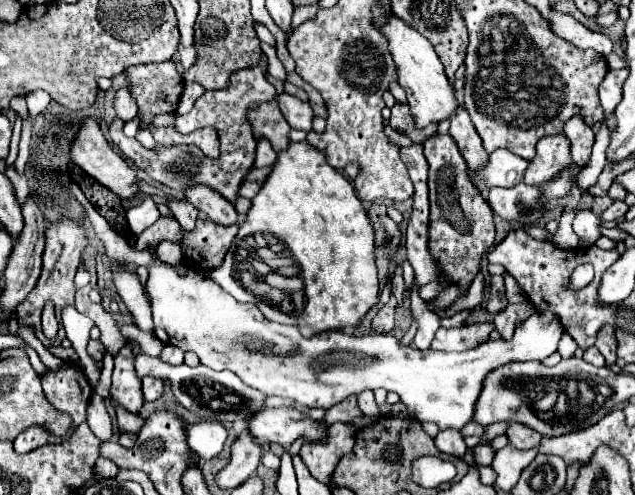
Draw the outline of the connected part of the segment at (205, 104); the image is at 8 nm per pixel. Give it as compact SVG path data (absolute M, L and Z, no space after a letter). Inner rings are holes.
M259 64L257 68L239 70L237 74L231 76L231 86L227 86L223 90L215 90L215 92L205 92L195 102L195 106L189 114L177 118L177 130L183 134L193 132L203 126L217 128L219 138L221 138L221 156L217 160L207 158L197 146L171 146L171 148L157 146L157 152L147 150L135 138L127 138L123 134L123 130L121 130L123 120L119 120L119 118L115 118L111 122L109 136L121 148L125 158L129 158L137 168L145 170L153 180L163 182L165 186L173 188L175 192L181 192L185 186L191 186L191 184L205 184L205 186L217 190L219 194L223 194L225 198L229 198L229 202L235 202L239 198L239 182L243 182L243 178L247 176L247 172L253 166L255 146L257 146L257 142L251 134L251 124L245 118L247 108L251 104L261 104L261 102L275 98L275 88L267 82L265 72L267 72L267 68L263 64Z

